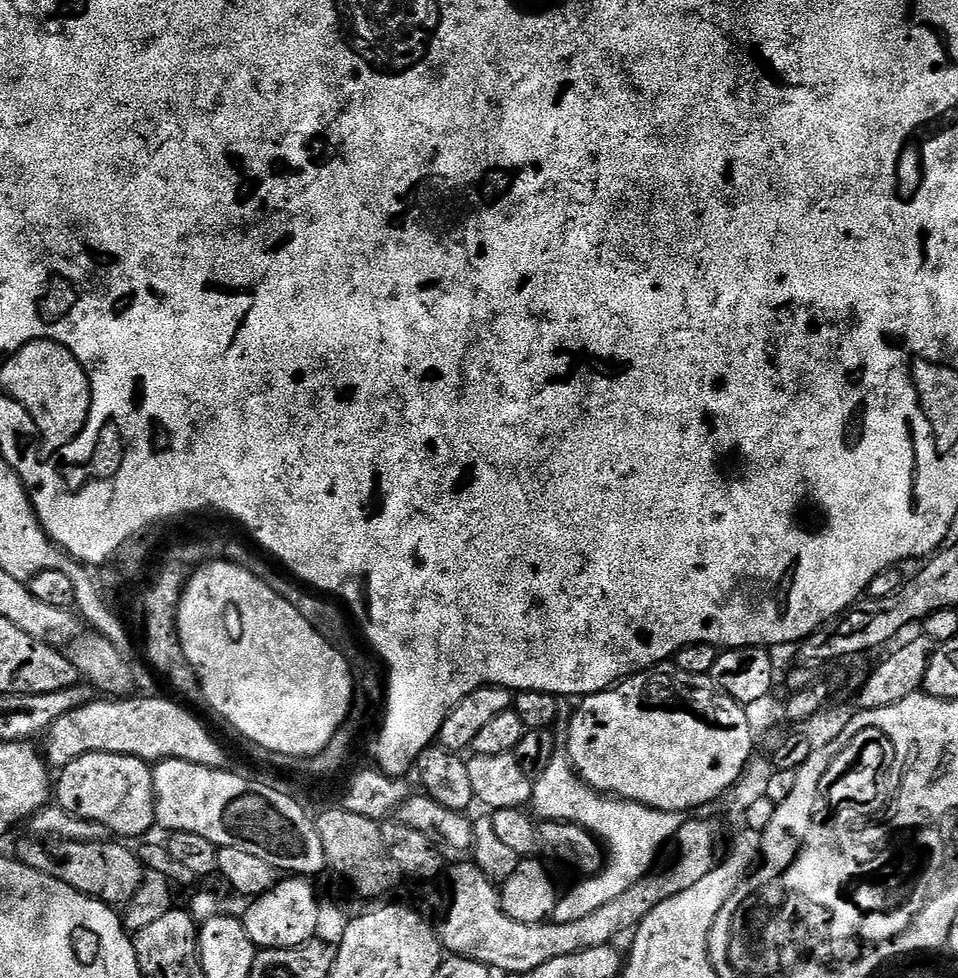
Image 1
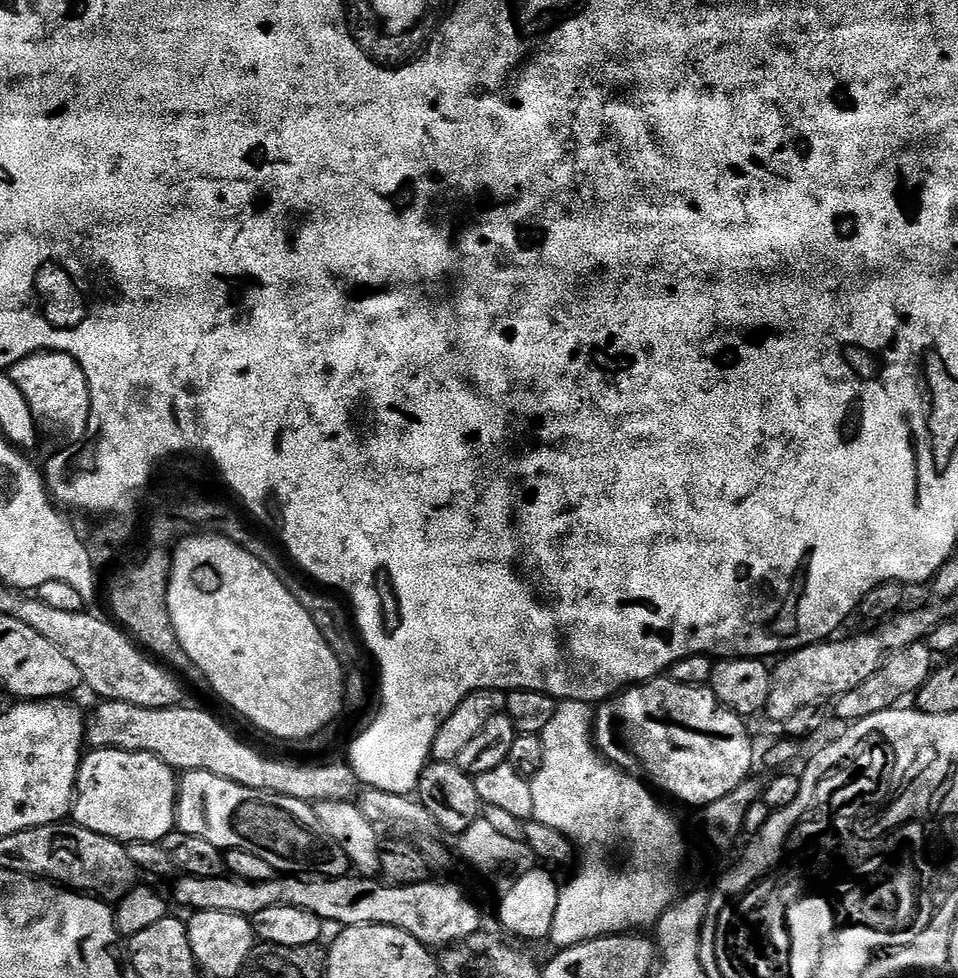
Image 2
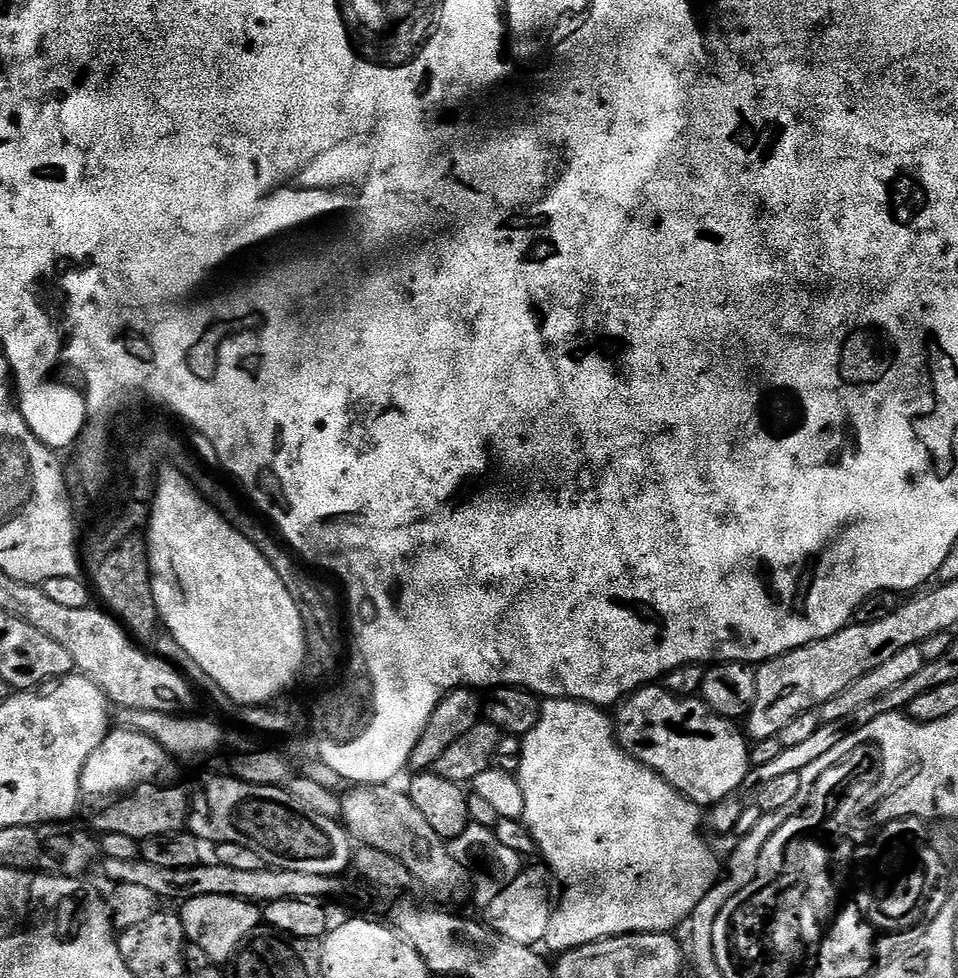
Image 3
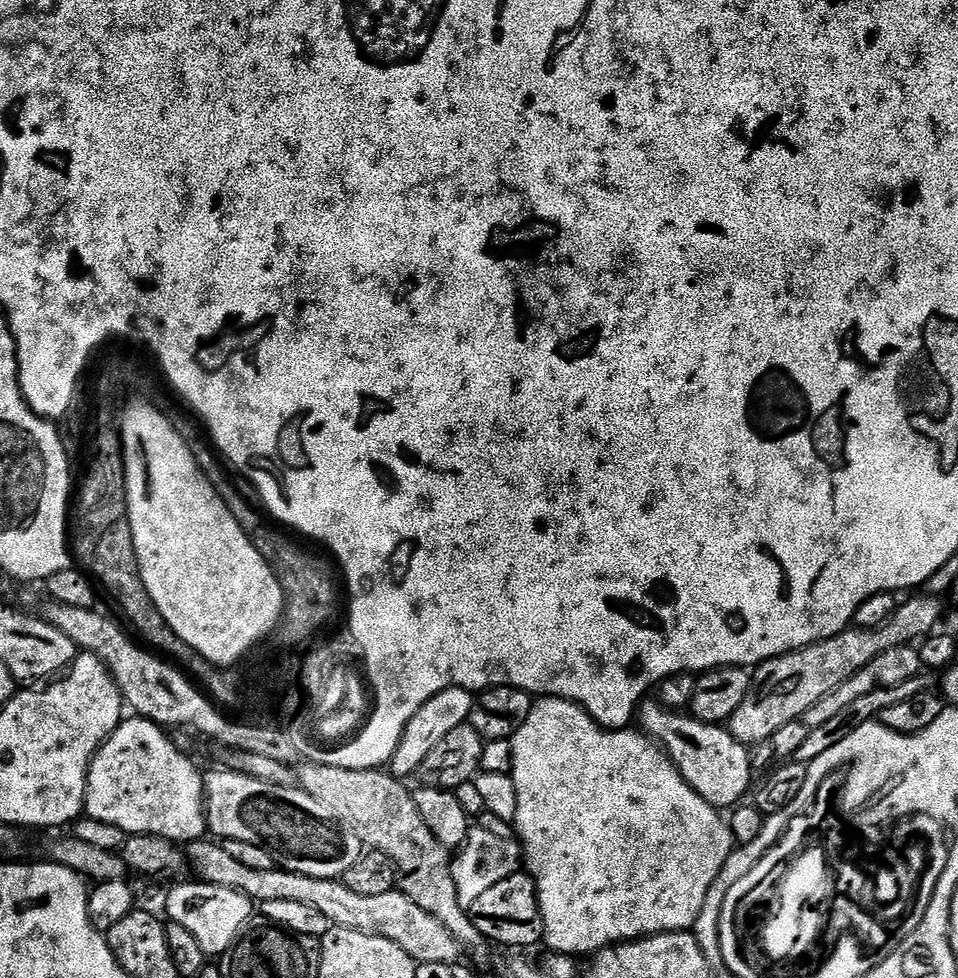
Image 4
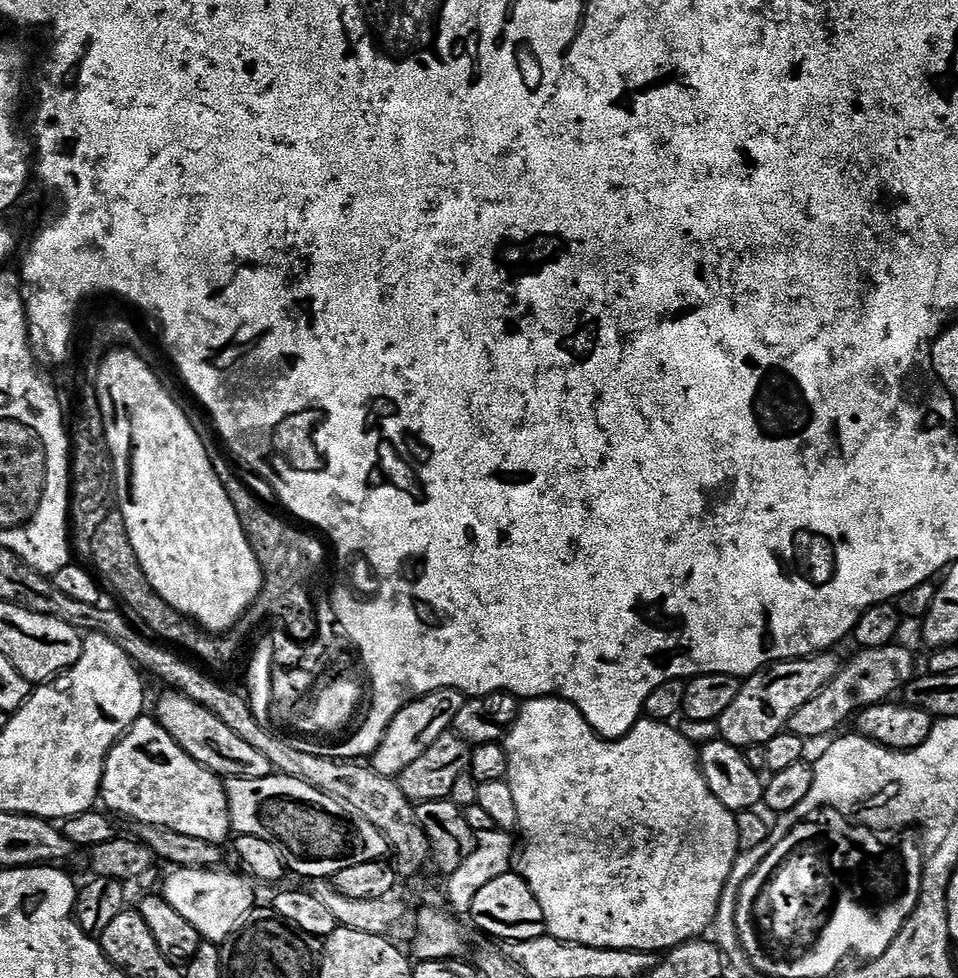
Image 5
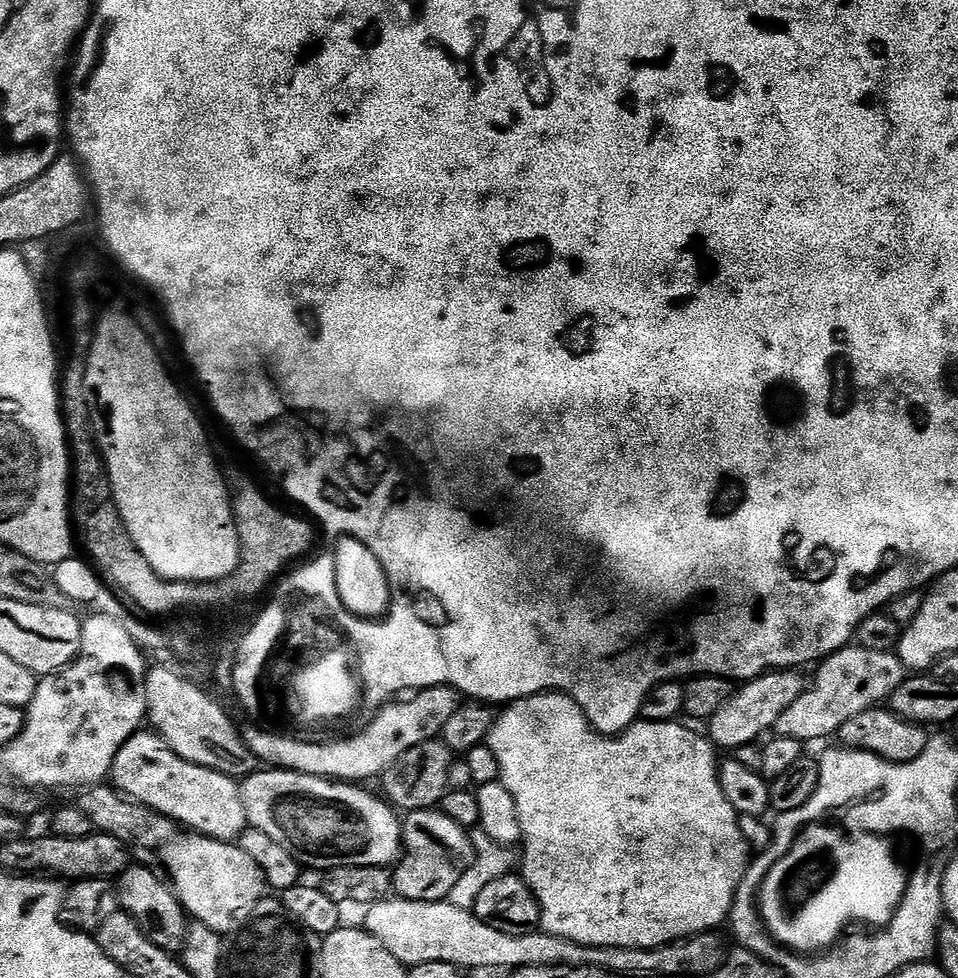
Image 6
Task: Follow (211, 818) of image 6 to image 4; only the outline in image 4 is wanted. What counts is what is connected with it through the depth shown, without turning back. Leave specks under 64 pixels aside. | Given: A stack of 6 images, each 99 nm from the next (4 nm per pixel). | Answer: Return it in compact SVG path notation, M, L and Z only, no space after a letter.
M133 715L129 718L121 719L120 725L110 734L108 741L96 752L96 757L92 759L92 764L88 767L88 785L86 786L86 798L84 799L84 812L87 819L106 822L106 826L118 826L128 836L161 836L171 840L181 846L187 846L194 840L201 839L208 832L208 818L204 814L204 777L203 771L196 769L196 764L187 756L180 752L180 748L167 736L169 734L163 727L152 720L145 720L140 715Z

